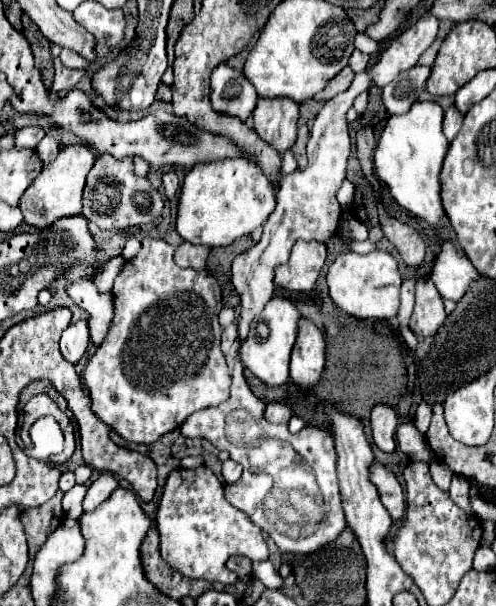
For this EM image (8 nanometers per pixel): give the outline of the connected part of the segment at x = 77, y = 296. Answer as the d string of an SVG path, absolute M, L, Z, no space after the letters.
M75 282L69 286L69 296L75 304L89 312L89 334L91 342L99 346L109 332L113 320L113 298L111 294L101 294L93 282Z

